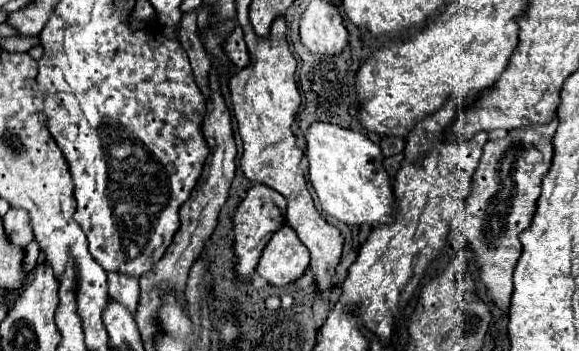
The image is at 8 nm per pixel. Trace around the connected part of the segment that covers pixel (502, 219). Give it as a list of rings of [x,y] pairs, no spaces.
[[[556,118],[552,122],[542,124],[542,126],[520,126],[516,130],[508,130],[508,136],[502,140],[488,140],[484,146],[484,154],[480,158],[480,164],[474,172],[474,190],[470,198],[466,200],[466,208],[458,212],[452,220],[456,228],[462,230],[462,234],[468,238],[474,256],[478,260],[478,270],[480,278],[488,288],[488,294],[492,296],[494,304],[502,310],[510,306],[510,294],[512,294],[512,274],[518,264],[518,258],[522,254],[522,244],[518,236],[530,226],[534,212],[536,212],[536,202],[542,194],[542,178],[552,166],[552,136],[556,132]]]

